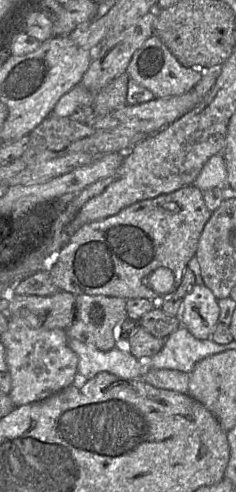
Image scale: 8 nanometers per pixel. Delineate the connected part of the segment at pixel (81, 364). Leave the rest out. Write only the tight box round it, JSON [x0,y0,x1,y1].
[69,340,145,381]

